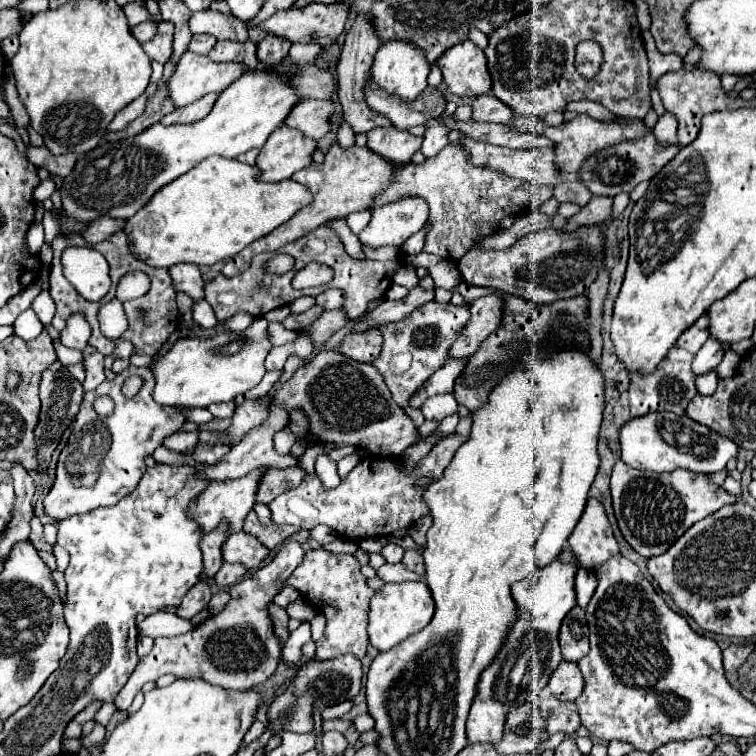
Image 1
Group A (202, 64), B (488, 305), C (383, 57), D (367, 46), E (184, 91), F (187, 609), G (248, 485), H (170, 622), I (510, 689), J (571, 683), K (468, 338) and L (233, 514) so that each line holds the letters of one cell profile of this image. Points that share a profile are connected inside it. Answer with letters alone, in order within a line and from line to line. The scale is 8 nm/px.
A E
B K
C
D
F
G L
H
I
J

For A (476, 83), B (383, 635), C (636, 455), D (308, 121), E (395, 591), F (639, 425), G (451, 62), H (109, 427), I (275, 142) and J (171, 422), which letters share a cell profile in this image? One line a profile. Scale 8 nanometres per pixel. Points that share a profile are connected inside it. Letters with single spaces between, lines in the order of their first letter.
A G
B E
C F
D
H J
I

